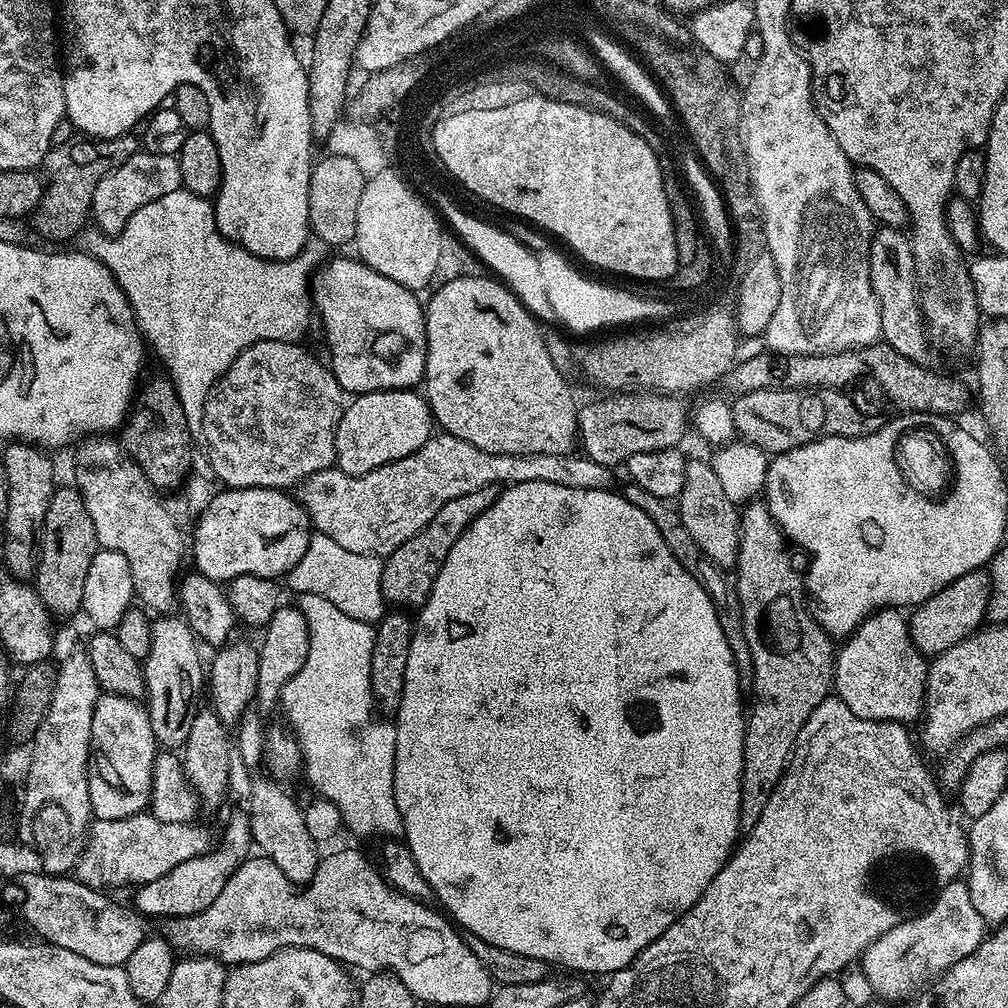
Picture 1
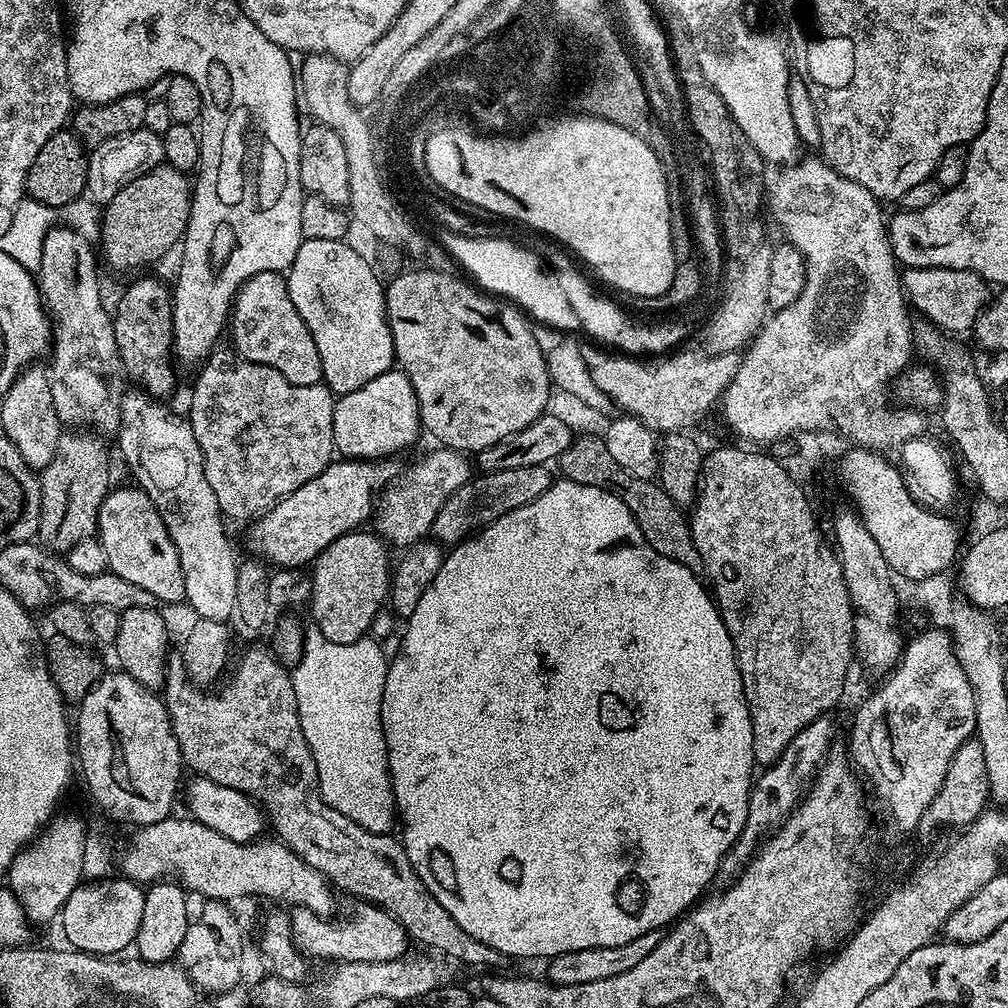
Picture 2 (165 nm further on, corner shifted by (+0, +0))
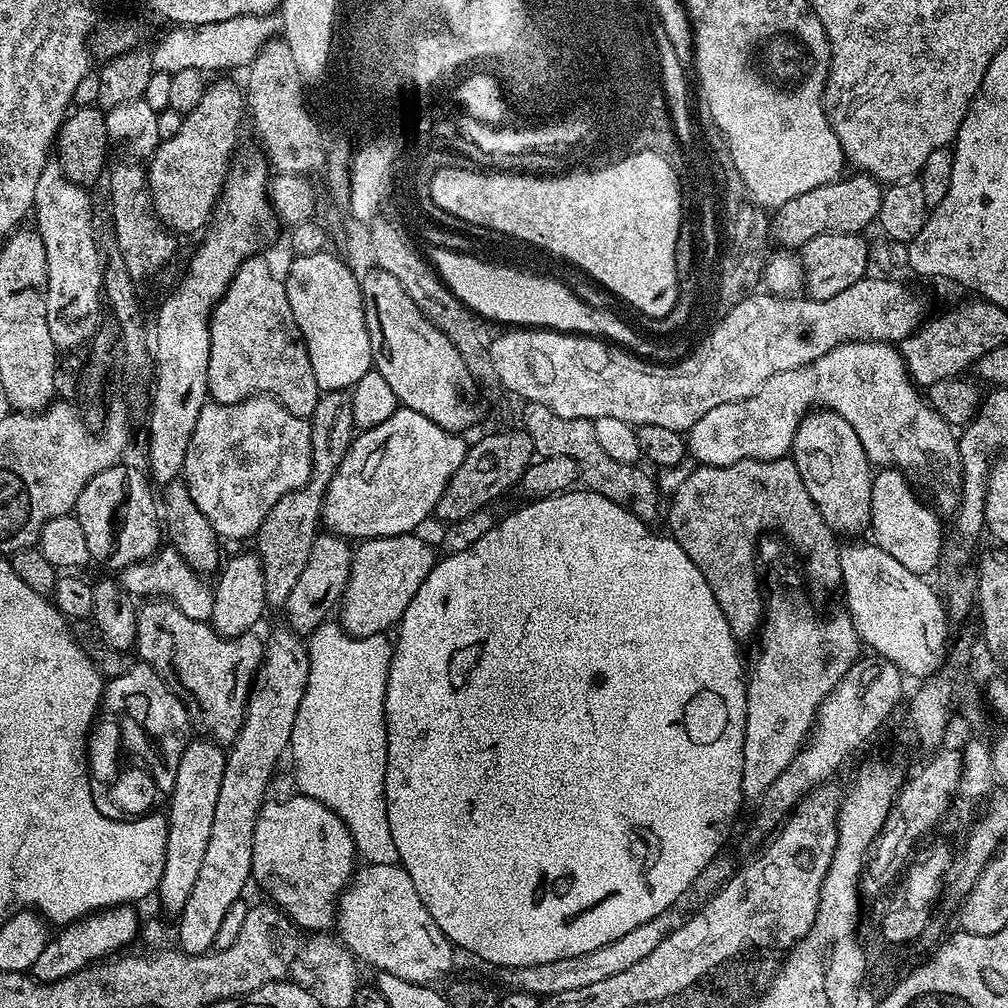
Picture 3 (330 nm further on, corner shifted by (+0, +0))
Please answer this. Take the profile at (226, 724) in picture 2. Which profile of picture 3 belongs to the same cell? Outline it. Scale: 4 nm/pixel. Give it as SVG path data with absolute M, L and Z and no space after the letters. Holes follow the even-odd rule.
M152 598L141 603L136 613L134 652L140 655L137 657L143 663L149 664L166 683L179 692L181 700L188 708L188 719L192 721L193 729L201 737L221 746L228 746L240 733L244 708L248 705L248 694L260 661L264 659L265 641L259 640L256 635L255 631L250 631L241 636L220 636L212 629L211 623L182 614L182 610L178 610L178 606L174 606L169 600Z

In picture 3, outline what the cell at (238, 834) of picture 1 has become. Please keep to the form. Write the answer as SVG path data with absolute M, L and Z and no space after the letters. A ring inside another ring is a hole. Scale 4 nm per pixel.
M120 905L116 908L104 909L92 913L82 920L65 925L56 940L50 940L38 961L30 969L33 979L44 983L58 981L70 974L79 972L81 968L89 967L94 961L115 955L116 951L128 945L140 932L140 919L136 914L137 909L131 905Z

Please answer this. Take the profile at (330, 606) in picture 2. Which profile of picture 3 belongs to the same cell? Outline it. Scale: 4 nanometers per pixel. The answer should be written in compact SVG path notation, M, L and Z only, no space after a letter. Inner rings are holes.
M408 533L398 536L383 536L380 539L361 541L352 551L350 574L348 575L347 586L341 596L338 622L345 633L358 637L372 637L389 631L390 626L395 627L401 617L404 616L406 606L410 599L418 592L418 587L429 576L430 570L436 564L437 553L420 535Z

